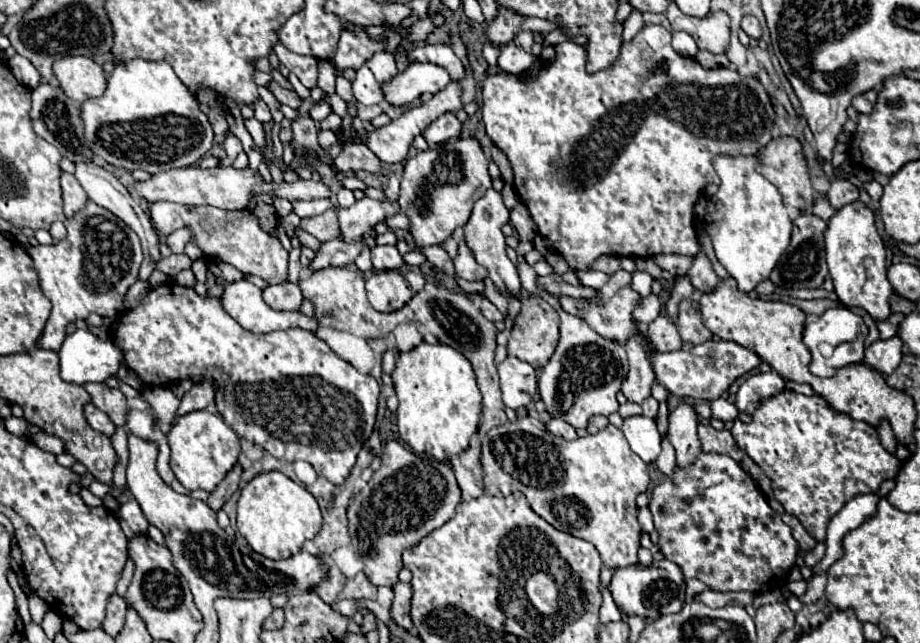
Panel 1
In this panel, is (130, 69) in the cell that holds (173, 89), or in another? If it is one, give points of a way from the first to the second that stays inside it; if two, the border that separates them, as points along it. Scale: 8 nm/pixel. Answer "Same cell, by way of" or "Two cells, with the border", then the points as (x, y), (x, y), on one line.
Same cell, by way of (153, 81)

